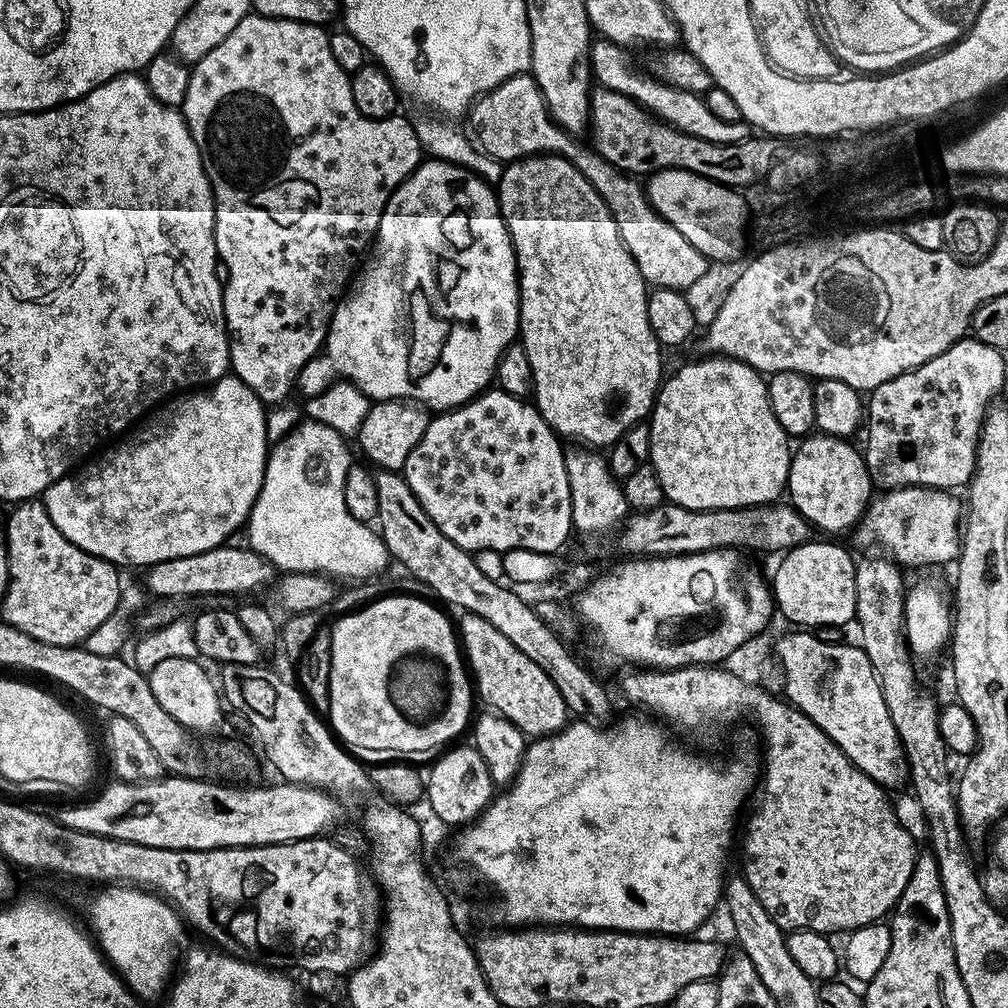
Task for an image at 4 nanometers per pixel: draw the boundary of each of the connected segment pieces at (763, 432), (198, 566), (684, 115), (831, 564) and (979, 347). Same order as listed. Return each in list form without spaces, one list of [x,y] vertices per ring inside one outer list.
[[[704,359],[708,360],[682,365],[669,380],[668,377],[664,380],[650,413],[648,459],[658,474],[665,501],[695,512],[714,512],[717,508],[754,508],[779,501],[788,486],[793,449],[790,438],[782,426],[778,426],[778,418],[774,418],[774,410],[770,410],[765,377],[737,360]]]
[[[225,542],[218,548],[202,550],[202,554],[186,554],[186,558],[170,558],[166,562],[149,565],[142,581],[143,587],[156,598],[224,596],[227,592],[240,592],[243,588],[256,588],[268,579],[271,581],[274,566],[250,546],[243,547],[235,548],[232,542]]]
[[[597,39],[588,51],[588,59],[592,65],[592,75],[595,83],[602,88],[609,88],[618,94],[626,94],[634,102],[638,102],[647,112],[661,120],[664,124],[674,126],[686,134],[694,134],[694,138],[706,138],[706,142],[718,142],[719,144],[737,144],[749,139],[750,128],[743,119],[738,122],[722,122],[722,118],[710,111],[706,106],[703,95],[695,92],[683,92],[669,84],[663,84],[651,74],[639,72],[632,65],[632,60],[627,56],[625,49],[613,40]]]
[[[805,542],[797,546],[797,548],[787,549],[779,557],[780,565],[776,568],[776,573],[773,574],[772,580],[770,576],[770,587],[772,589],[772,594],[774,597],[775,607],[778,609],[779,615],[780,612],[789,620],[789,625],[792,626],[807,626],[809,629],[814,629],[823,624],[836,624],[839,626],[847,626],[846,624],[851,625],[856,618],[856,591],[854,590],[854,578],[856,577],[856,560],[854,556],[851,556],[846,549],[843,548],[840,544],[812,544],[813,542]]]
[[[965,338],[954,342],[942,354],[922,362],[909,372],[882,382],[866,400],[866,432],[868,441],[862,444],[864,461],[873,485],[887,490],[897,486],[967,486],[976,472],[976,455],[984,414],[1004,388],[1004,356],[1001,349]]]

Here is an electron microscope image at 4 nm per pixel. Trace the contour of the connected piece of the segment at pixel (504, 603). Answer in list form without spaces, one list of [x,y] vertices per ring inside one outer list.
[[[380,470],[375,474],[376,516],[380,519],[378,531],[384,545],[388,547],[389,557],[395,563],[397,560],[414,579],[421,580],[437,596],[437,601],[445,600],[460,608],[461,613],[478,614],[478,618],[486,618],[486,622],[490,622],[498,634],[506,634],[506,638],[510,638],[510,642],[514,642],[514,646],[518,646],[518,650],[522,650],[522,654],[526,654],[534,666],[542,666],[542,670],[546,670],[550,682],[558,686],[562,702],[566,702],[569,713],[575,719],[586,720],[597,726],[611,721],[612,700],[603,682],[572,657],[568,649],[571,647],[536,613],[535,607],[531,603],[528,605],[516,593],[519,591],[515,587],[486,578],[486,574],[478,570],[475,555],[450,542],[450,538],[446,538],[446,534],[434,526],[434,518],[422,510],[422,502],[414,498],[400,472]]]

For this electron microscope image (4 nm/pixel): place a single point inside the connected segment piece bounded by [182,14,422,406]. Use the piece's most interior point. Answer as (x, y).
(300, 176)

